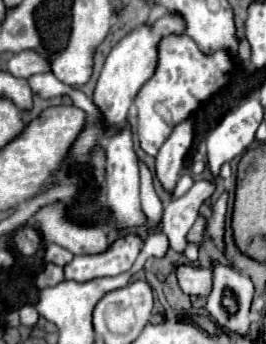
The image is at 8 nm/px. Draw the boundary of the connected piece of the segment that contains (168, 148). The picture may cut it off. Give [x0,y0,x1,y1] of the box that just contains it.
[157,117,195,191]

